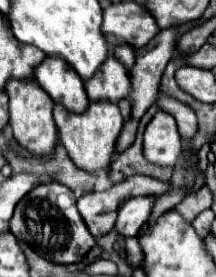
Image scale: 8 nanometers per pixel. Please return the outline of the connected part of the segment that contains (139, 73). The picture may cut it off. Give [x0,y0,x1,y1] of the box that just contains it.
[113,29,177,159]

